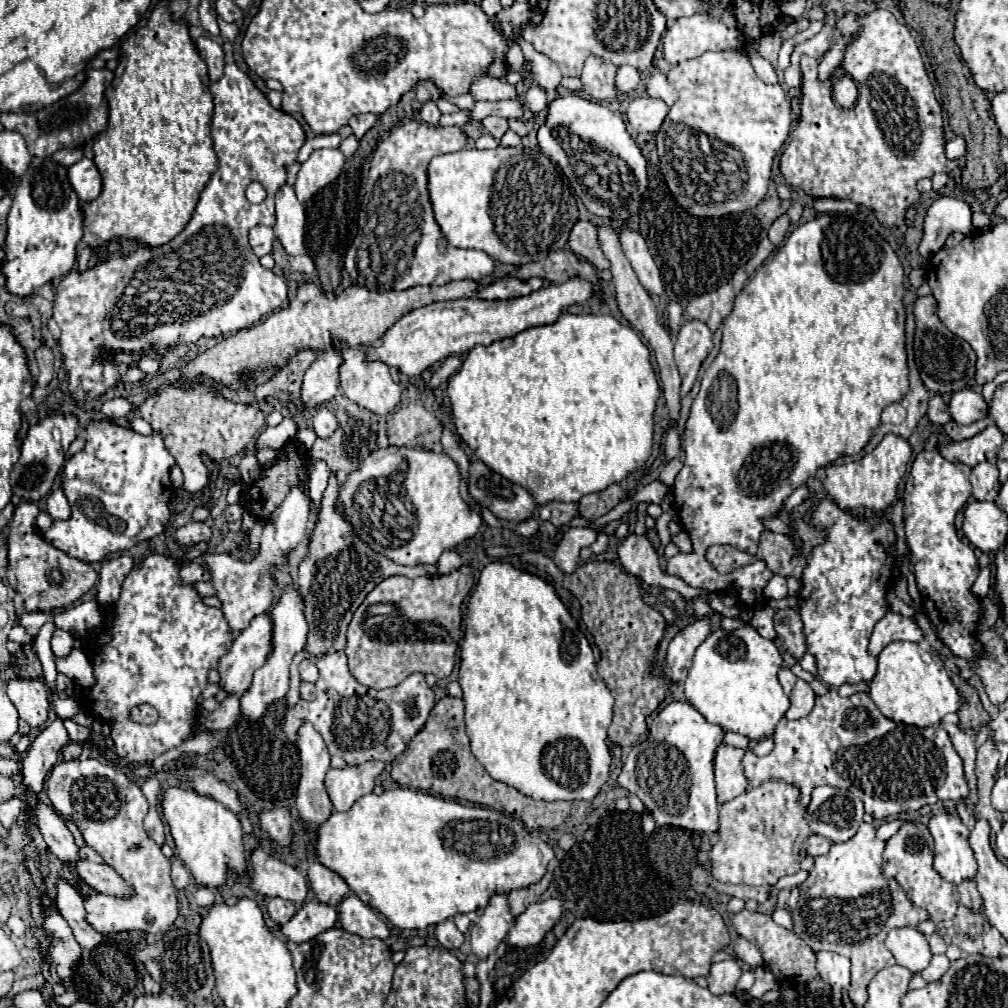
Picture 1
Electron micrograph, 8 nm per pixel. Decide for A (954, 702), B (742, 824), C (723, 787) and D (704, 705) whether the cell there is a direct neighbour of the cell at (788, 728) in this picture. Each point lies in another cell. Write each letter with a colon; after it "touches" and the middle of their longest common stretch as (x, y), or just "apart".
A: touches (893, 719)
B: touches (786, 782)
C: touches (743, 770)
D: touches (776, 725)

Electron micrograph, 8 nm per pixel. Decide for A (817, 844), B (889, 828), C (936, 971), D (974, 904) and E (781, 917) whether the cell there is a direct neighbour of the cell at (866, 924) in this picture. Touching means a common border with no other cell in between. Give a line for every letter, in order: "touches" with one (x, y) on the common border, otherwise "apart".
A: touches (826, 853)
B: touches (878, 837)
C: apart
D: apart
E: touches (793, 922)

